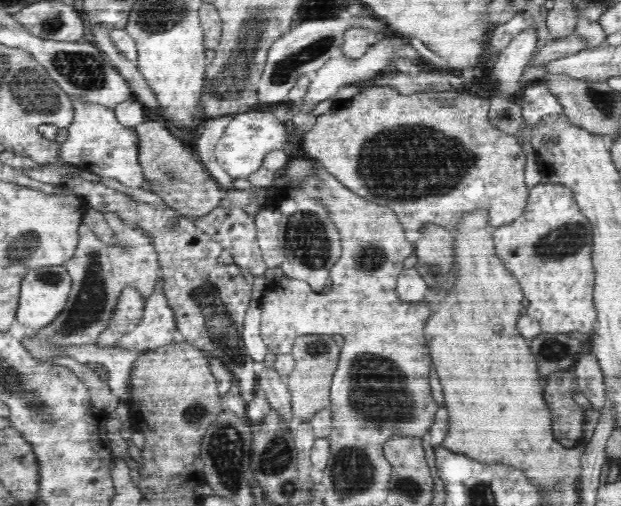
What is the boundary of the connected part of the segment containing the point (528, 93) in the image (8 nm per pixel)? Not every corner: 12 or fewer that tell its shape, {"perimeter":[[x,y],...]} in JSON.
{"perimeter":[[532,81],[517,101],[527,130],[564,114],[549,87]]}

